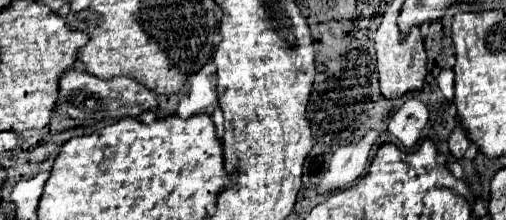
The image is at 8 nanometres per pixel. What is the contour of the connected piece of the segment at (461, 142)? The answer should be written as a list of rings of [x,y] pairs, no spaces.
[[[458,126],[458,128],[452,132],[448,146],[450,146],[450,152],[452,152],[456,158],[462,158],[462,156],[466,154],[466,150],[468,150],[468,146],[470,146],[470,138],[468,138],[468,134],[464,132],[462,126]]]

